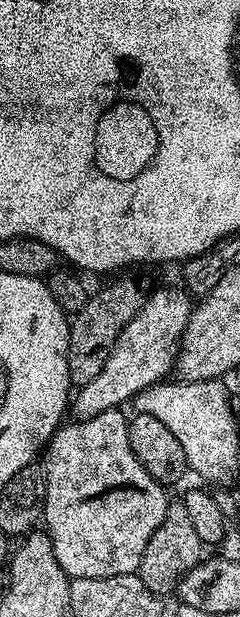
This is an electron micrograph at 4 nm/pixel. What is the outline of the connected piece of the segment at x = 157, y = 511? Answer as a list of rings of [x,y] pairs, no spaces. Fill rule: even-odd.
[[[111,408],[102,414],[94,414],[92,418],[73,419],[72,424],[61,423],[46,445],[48,461],[42,464],[46,478],[42,524],[54,546],[58,564],[72,580],[114,578],[118,574],[135,573],[150,538],[154,538],[154,532],[166,518],[170,497],[164,493],[167,492],[165,485],[150,478],[150,474],[146,474],[146,466],[134,458],[134,450],[130,450],[129,417],[122,413]]]

